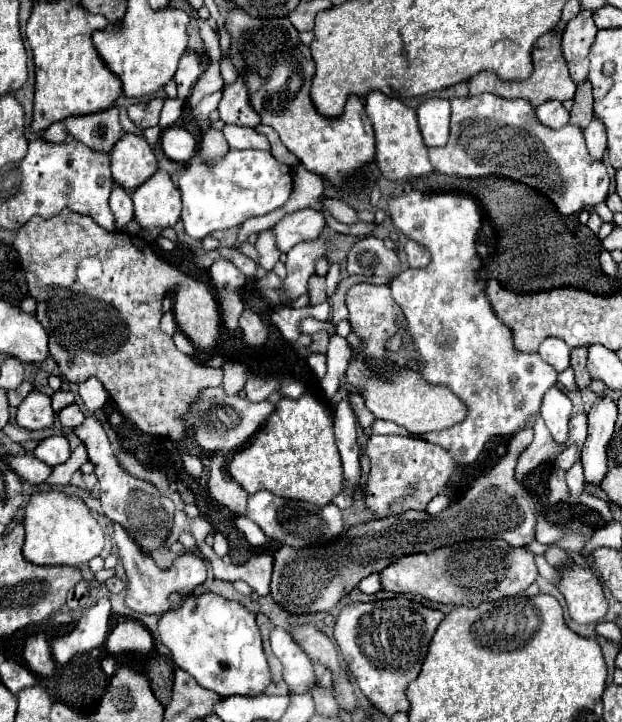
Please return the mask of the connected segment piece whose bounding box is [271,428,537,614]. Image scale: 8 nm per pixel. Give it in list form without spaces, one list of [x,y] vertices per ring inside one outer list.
[[[523,428],[515,434],[515,438],[509,442],[507,454],[493,466],[491,472],[477,478],[473,488],[465,494],[465,498],[447,510],[443,510],[437,516],[429,516],[427,512],[407,510],[399,516],[379,518],[367,524],[359,524],[347,530],[347,534],[329,546],[321,548],[303,548],[303,550],[291,550],[289,546],[281,546],[275,554],[275,566],[273,566],[273,580],[271,580],[271,598],[287,612],[291,614],[313,614],[313,612],[329,612],[333,606],[339,604],[339,600],[347,594],[347,590],[355,588],[363,578],[367,578],[373,572],[385,570],[395,560],[417,554],[417,552],[431,552],[441,546],[451,546],[457,542],[467,540],[479,540],[479,538],[503,538],[509,546],[525,546],[535,538],[535,522],[537,522],[537,510],[535,500],[527,494],[527,490],[517,484],[515,480],[515,464],[521,456],[521,452],[533,442],[533,428]]]

